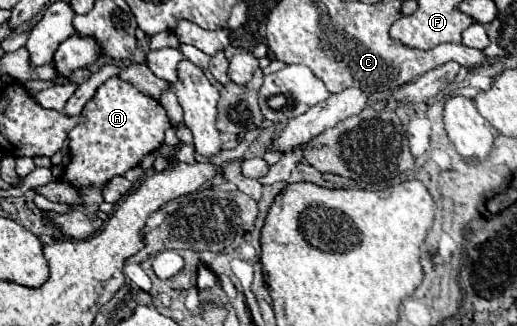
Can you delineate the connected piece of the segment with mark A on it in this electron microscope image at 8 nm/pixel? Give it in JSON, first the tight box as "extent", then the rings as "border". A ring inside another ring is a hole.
{"extent":[44,77,170,239],"border":[[[110,77],[96,89],[94,97],[82,109],[82,117],[84,121],[68,133],[70,163],[64,165],[60,175],[60,181],[78,191],[82,203],[70,205],[70,211],[66,213],[44,211],[44,219],[58,225],[60,231],[72,239],[86,239],[102,227],[102,219],[96,217],[96,213],[104,201],[104,185],[114,175],[124,175],[128,169],[140,165],[148,153],[164,143],[164,133],[170,129],[170,119],[164,107],[156,99],[140,93],[134,85],[118,77]]]}

